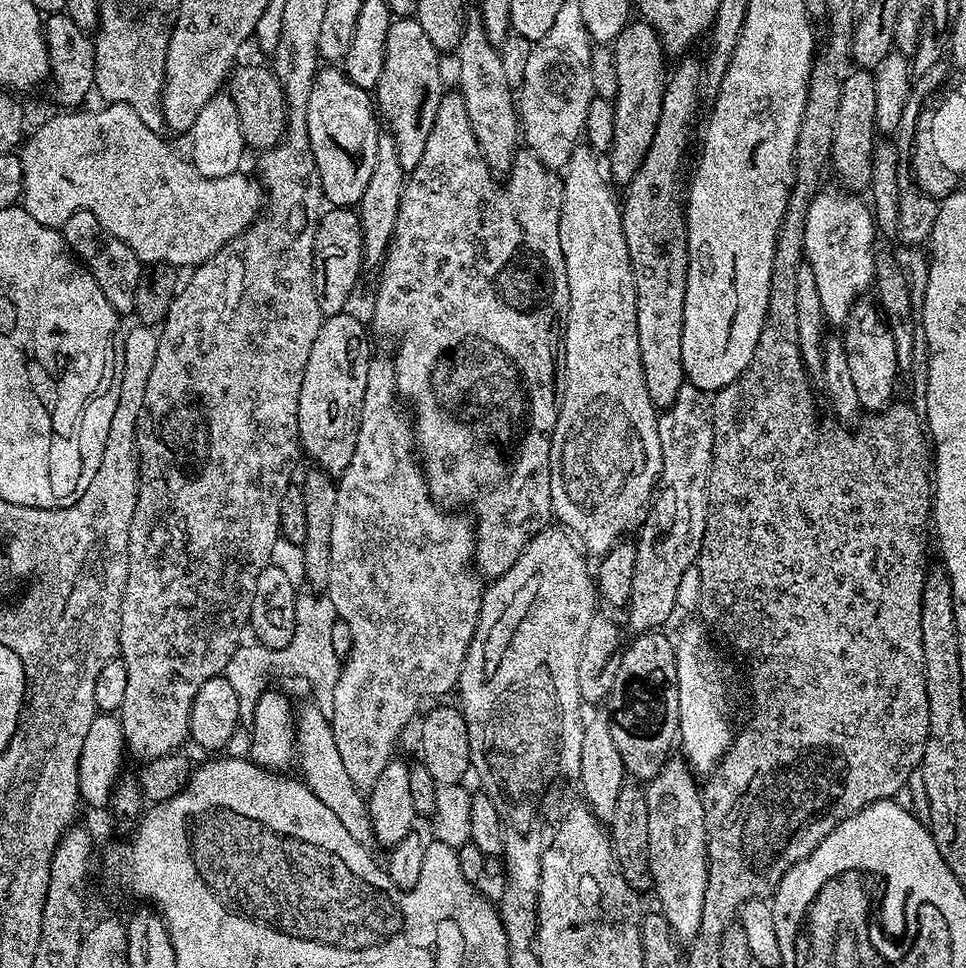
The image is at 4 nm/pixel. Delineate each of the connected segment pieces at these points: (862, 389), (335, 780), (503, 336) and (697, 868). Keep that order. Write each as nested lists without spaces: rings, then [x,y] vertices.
[[[868,298],[857,299],[856,303],[853,304],[848,319],[842,325],[842,339],[846,350],[846,362],[850,362],[850,375],[853,376],[854,387],[858,390],[858,402],[865,413],[871,414],[880,412],[893,403],[892,391],[896,388],[898,371],[895,362],[894,339],[884,313],[872,300],[870,302],[864,299]]]
[[[320,706],[316,708],[299,709],[296,722],[296,750],[298,753],[298,764],[300,760],[300,772],[303,783],[307,784],[309,790],[316,795],[322,806],[334,810],[338,822],[354,834],[354,838],[363,845],[367,845],[373,839],[372,819],[368,817],[368,805],[361,789],[356,787],[354,778],[346,774],[346,766],[342,757],[338,755],[338,745],[334,743],[334,734],[329,717],[325,709]]]
[[[445,91],[440,99],[438,114],[434,118],[434,126],[430,130],[430,138],[426,138],[426,150],[422,153],[418,166],[407,177],[402,190],[402,202],[398,202],[398,222],[394,222],[392,244],[379,273],[380,285],[376,288],[376,301],[372,304],[372,324],[370,320],[373,333],[381,332],[382,335],[393,336],[397,340],[396,356],[394,355],[396,390],[399,399],[406,404],[408,400],[412,407],[410,416],[414,421],[414,448],[428,482],[428,492],[441,509],[460,510],[460,507],[464,507],[473,512],[471,515],[476,529],[474,568],[484,578],[506,574],[506,570],[510,570],[510,566],[518,562],[524,547],[539,532],[549,527],[553,519],[550,502],[550,446],[560,413],[562,392],[558,385],[564,375],[564,321],[570,302],[566,262],[562,258],[562,242],[558,242],[563,179],[544,165],[526,146],[521,147],[513,158],[512,168],[506,173],[508,181],[499,184],[495,179],[499,180],[480,152],[459,91]]]
[[[669,759],[653,780],[647,781],[648,813],[650,814],[650,858],[648,869],[656,892],[658,911],[666,918],[673,937],[691,941],[702,918],[702,898],[708,877],[708,851],[704,829],[704,801],[698,780],[687,763]]]

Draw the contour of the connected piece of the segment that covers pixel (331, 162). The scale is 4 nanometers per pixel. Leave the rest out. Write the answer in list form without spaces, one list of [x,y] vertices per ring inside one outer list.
[[[324,66],[317,71],[316,81],[310,90],[310,102],[306,106],[306,126],[310,134],[310,150],[322,178],[324,199],[331,207],[352,208],[359,205],[362,194],[366,194],[366,186],[374,170],[374,158],[378,154],[380,132],[376,128],[376,120],[378,124],[373,97],[366,90],[354,86],[354,82],[350,82],[350,78],[339,67]]]

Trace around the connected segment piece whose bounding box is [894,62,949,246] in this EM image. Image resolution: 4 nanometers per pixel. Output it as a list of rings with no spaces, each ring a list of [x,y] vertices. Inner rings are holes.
[[[941,62],[930,66],[930,70],[924,76],[916,76],[910,98],[906,102],[906,110],[902,110],[902,119],[898,122],[898,130],[894,133],[894,143],[898,150],[898,186],[900,187],[900,197],[898,198],[898,237],[899,243],[908,244],[907,246],[923,245],[924,240],[927,241],[934,230],[934,222],[938,218],[939,203],[927,196],[916,187],[912,179],[912,147],[916,145],[916,133],[920,120],[920,107],[924,104],[924,99],[935,90],[936,84],[940,84],[947,74],[949,65]],[[920,120],[920,121],[919,121]],[[917,123],[917,124],[916,124]]]

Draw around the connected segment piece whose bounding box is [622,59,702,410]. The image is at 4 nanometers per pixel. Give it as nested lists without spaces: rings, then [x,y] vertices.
[[[681,59],[676,69],[671,69],[664,85],[664,97],[662,98],[662,114],[658,118],[658,126],[654,134],[654,142],[650,142],[650,150],[646,150],[646,158],[642,158],[642,166],[634,174],[634,178],[626,186],[628,192],[622,196],[622,226],[626,234],[626,250],[630,254],[632,273],[634,274],[634,290],[636,291],[636,313],[638,314],[638,354],[642,358],[642,378],[646,378],[646,390],[650,390],[650,402],[658,410],[668,409],[675,401],[678,390],[686,383],[684,378],[684,367],[682,366],[682,322],[686,310],[686,278],[688,277],[688,222],[686,219],[686,208],[682,203],[682,184],[680,188],[680,175],[684,172],[684,151],[688,148],[688,135],[692,132],[692,119],[696,116],[696,107],[702,104],[700,94],[700,74],[702,64],[697,60]]]

